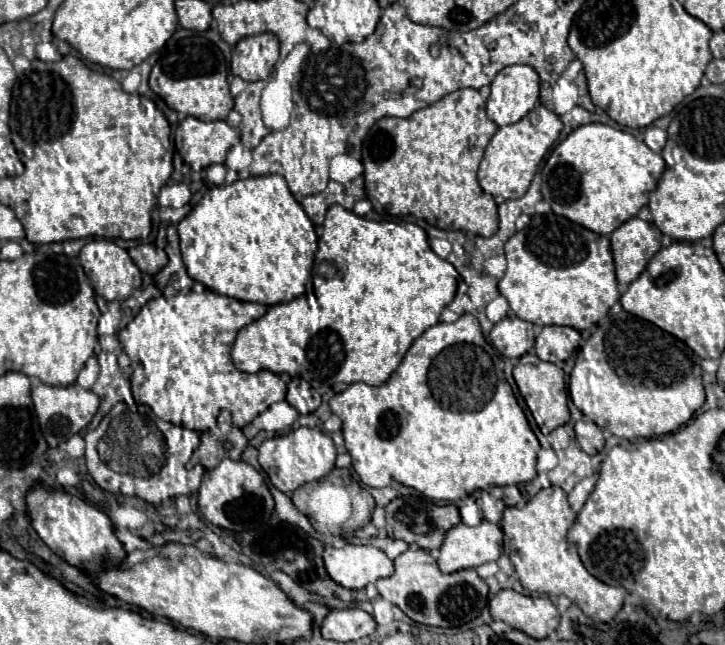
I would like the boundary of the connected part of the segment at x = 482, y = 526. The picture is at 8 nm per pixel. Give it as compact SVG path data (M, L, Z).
M482 520L476 528L458 524L450 528L440 548L438 566L442 572L458 572L498 560L502 554L502 528Z

